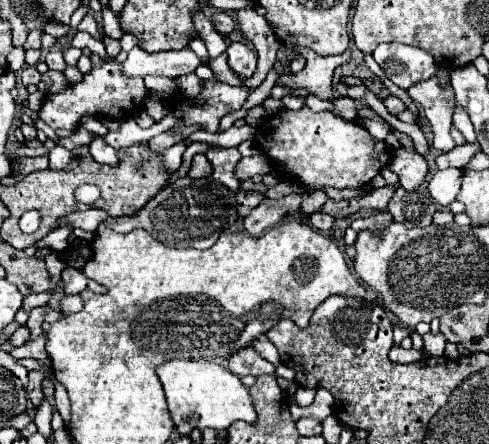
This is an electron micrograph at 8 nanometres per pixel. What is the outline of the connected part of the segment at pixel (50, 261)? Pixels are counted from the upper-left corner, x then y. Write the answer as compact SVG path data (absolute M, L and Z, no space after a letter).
M52 251L46 259L46 268L48 270L48 273L52 275L52 279L54 282L58 282L61 279L61 273L62 270L66 267L66 263L58 257L58 253L56 251Z

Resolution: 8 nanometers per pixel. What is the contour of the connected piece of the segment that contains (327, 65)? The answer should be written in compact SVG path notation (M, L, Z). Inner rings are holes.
M297 47L295 50L306 58L306 67L296 75L280 75L276 83L290 87L290 89L306 89L308 95L316 95L320 99L330 99L332 97L332 73L338 65L350 61L352 51L346 49L342 55L336 55L336 57L318 57L310 53L310 61L308 61L308 49Z

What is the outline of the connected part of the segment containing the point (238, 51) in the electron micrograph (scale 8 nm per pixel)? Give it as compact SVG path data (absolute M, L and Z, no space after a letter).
M230 43L226 55L228 55L228 65L234 73L242 77L252 77L256 73L256 53L244 43Z

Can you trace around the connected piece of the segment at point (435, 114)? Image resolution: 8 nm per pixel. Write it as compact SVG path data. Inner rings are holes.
M430 77L422 83L412 85L408 89L408 95L424 107L424 113L432 125L432 133L436 139L436 149L440 151L452 151L456 147L450 129L452 129L452 105L454 105L454 93L452 87L442 89L438 85L436 77Z

